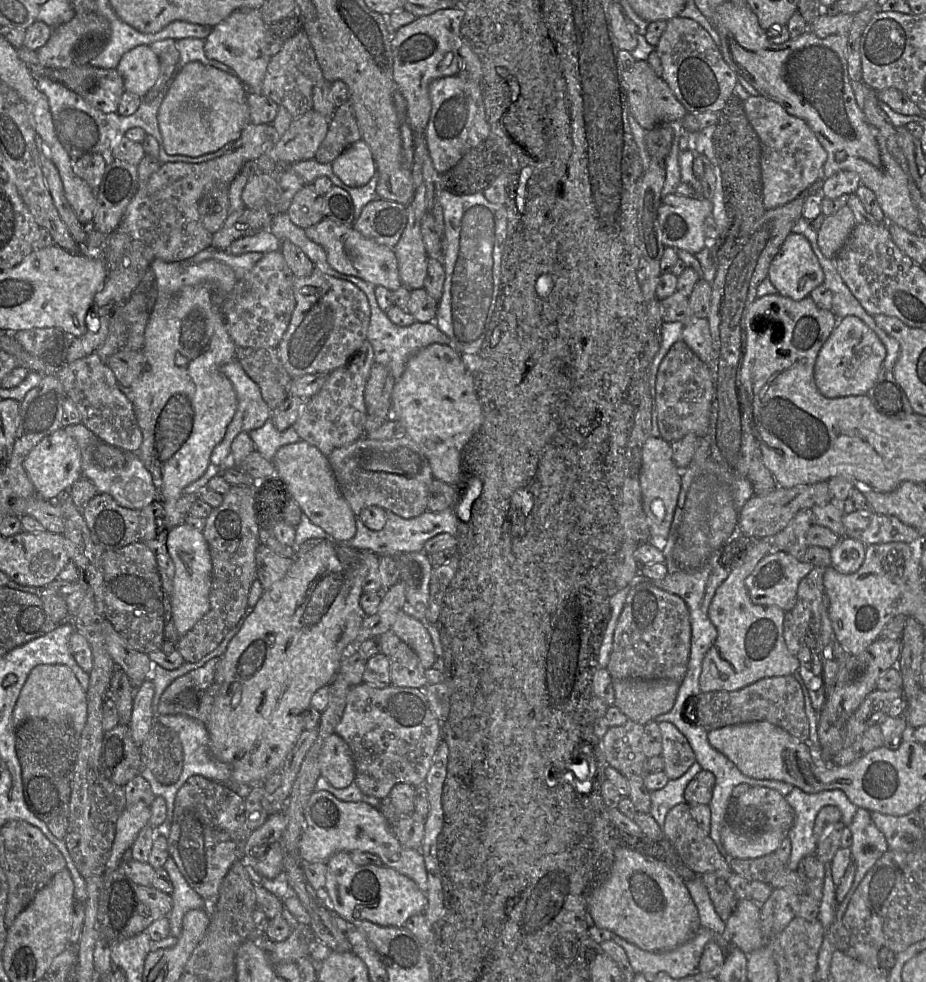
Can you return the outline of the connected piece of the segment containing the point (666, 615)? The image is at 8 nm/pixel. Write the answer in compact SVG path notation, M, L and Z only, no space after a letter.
M651 580L637 584L628 594L614 632L613 648L607 670L618 679L671 679L681 683L688 668L691 651L690 613L685 601L667 592Z

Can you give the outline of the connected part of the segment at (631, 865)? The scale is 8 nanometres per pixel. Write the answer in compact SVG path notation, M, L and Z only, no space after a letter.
M619 846L615 850L615 860L609 877L590 894L588 913L590 924L607 929L650 952L672 950L690 940L700 929L698 909L682 876L664 862L628 846Z

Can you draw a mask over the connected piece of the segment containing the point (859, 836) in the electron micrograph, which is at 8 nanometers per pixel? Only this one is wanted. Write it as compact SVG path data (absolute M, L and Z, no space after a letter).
M858 808L848 828L852 833L850 849L852 863L856 866L856 873L849 892L843 901L836 905L835 921L841 921L851 896L861 880L876 861L888 850L886 838L872 821L870 811Z

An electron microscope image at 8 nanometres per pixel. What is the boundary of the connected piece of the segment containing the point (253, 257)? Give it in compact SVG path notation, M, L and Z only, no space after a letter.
M209 246L189 260L186 260L185 263L198 264L209 259L217 260L231 267L235 273L236 279L240 280L260 261L262 256L263 254L258 252L233 255L229 253L229 249L220 251L212 246Z

